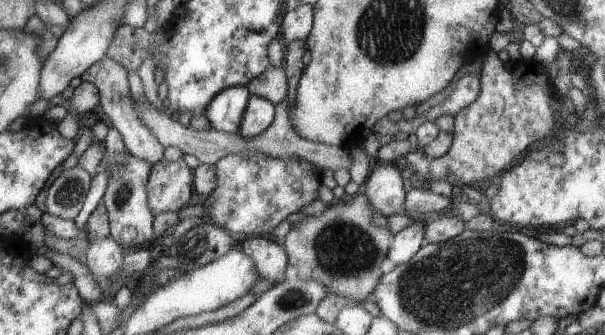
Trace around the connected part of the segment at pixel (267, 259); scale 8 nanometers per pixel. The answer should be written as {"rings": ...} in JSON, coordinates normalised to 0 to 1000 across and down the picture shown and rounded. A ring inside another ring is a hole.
{"rings":[[[415,704],[398,734],[400,749],[420,776],[431,830],[455,848],[473,836],[471,806],[479,782],[463,719],[451,707]]]}

